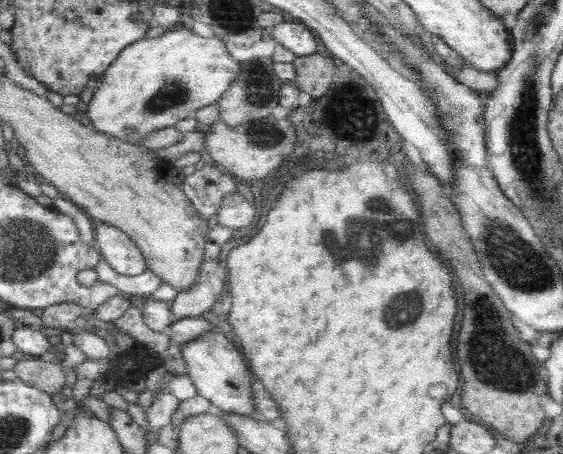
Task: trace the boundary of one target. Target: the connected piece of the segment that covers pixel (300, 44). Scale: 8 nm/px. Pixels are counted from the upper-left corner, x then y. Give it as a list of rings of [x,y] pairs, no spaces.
[[[281,23],[273,29],[273,39],[287,47],[295,57],[309,57],[315,55],[319,43],[317,35],[303,23]]]

